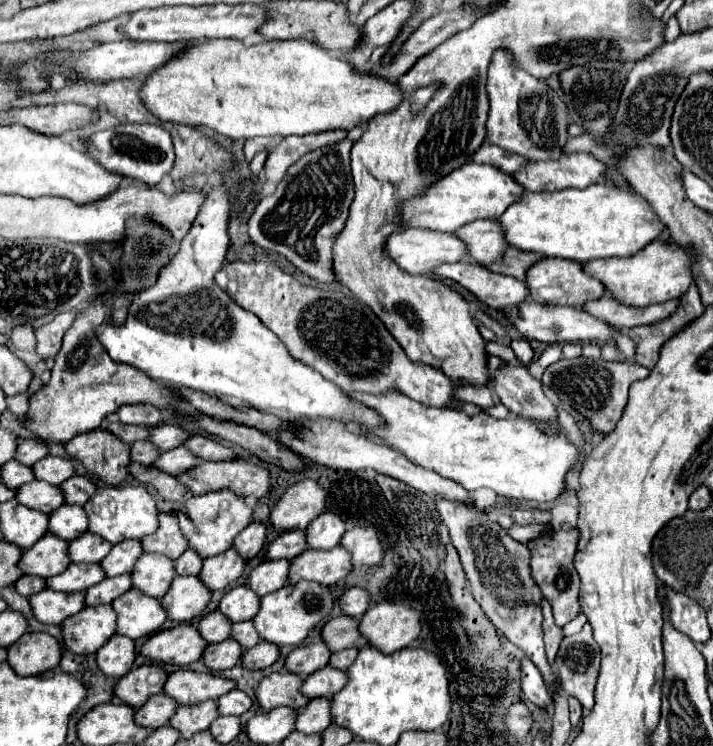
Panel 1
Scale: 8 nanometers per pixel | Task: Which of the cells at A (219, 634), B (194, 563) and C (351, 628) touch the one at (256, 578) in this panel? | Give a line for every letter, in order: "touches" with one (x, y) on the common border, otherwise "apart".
A: apart
B: apart
C: apart

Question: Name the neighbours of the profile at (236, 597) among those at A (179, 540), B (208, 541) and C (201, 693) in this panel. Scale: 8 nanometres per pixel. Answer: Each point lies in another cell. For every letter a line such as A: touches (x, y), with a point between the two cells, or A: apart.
A: apart
B: apart
C: apart

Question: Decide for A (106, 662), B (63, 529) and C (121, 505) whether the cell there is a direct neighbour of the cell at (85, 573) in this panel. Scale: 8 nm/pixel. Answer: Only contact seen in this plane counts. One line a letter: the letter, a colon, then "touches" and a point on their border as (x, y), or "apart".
A: apart
B: apart
C: apart

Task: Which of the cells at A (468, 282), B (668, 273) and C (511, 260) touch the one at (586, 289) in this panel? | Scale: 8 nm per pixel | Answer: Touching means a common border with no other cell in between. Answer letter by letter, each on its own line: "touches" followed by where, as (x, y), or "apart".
A: touches (526, 288)
B: touches (593, 278)
C: touches (529, 266)

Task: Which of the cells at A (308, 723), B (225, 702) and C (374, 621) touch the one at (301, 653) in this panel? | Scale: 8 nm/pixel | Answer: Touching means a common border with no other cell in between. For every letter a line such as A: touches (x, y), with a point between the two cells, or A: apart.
A: apart
B: apart
C: apart

